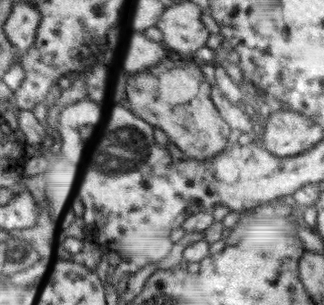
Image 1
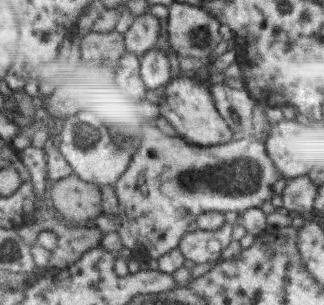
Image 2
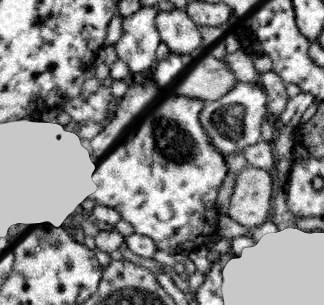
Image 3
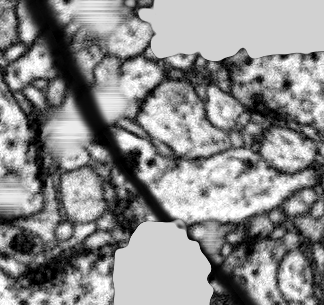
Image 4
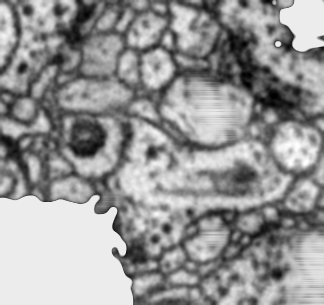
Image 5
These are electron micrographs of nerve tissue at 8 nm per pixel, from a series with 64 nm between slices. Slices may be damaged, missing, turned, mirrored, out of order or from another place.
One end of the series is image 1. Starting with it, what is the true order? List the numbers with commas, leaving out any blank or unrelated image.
1, 3, 4, 5, 2

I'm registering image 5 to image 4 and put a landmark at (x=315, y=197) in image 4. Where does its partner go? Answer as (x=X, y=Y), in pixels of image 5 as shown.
(x=321, y=193)

